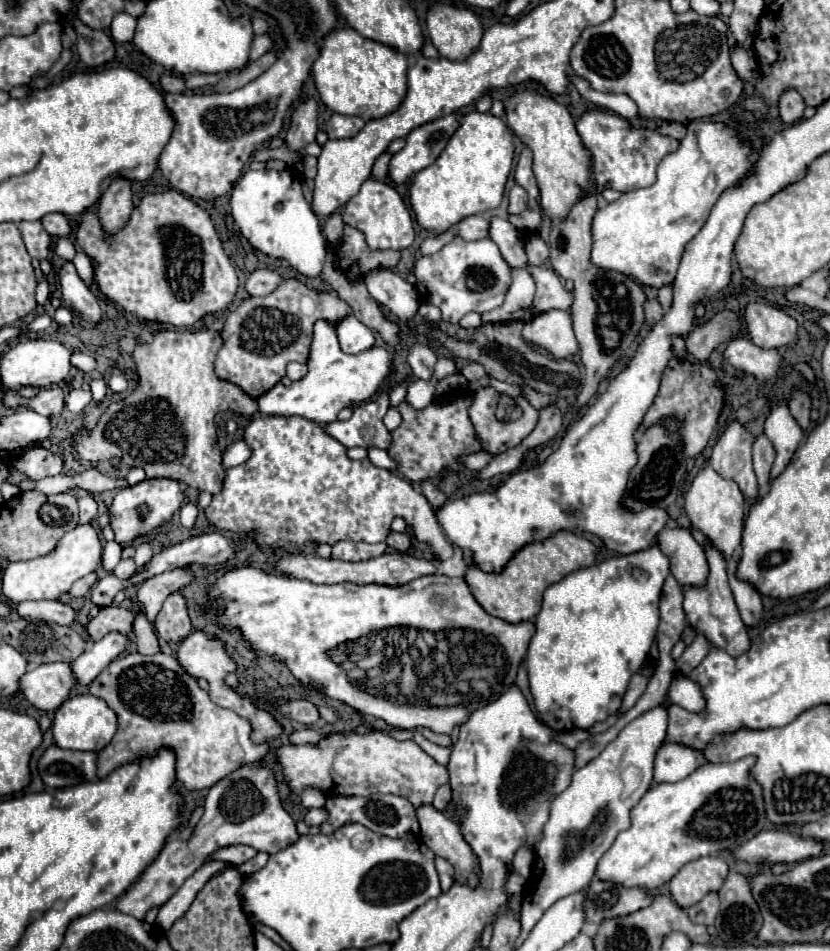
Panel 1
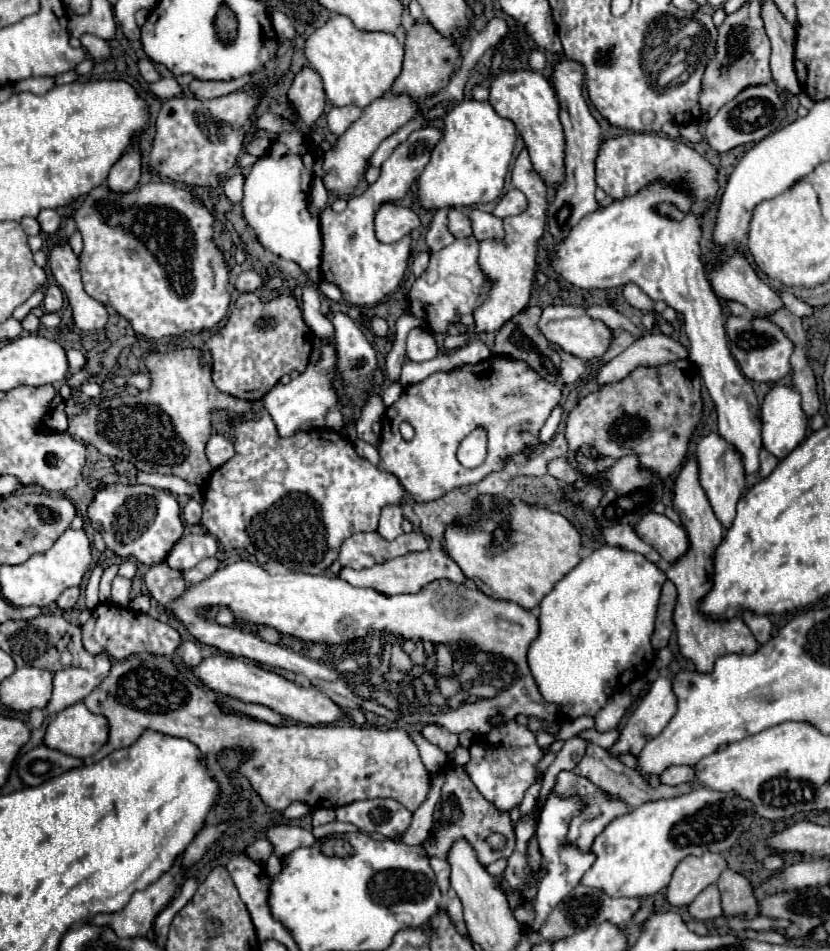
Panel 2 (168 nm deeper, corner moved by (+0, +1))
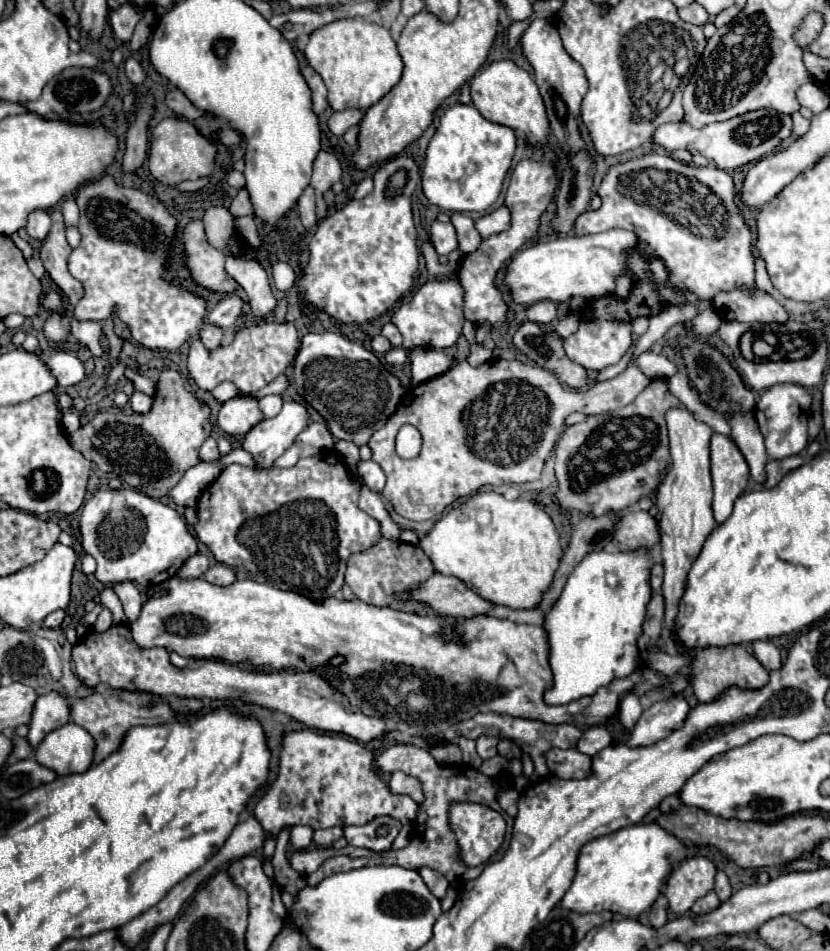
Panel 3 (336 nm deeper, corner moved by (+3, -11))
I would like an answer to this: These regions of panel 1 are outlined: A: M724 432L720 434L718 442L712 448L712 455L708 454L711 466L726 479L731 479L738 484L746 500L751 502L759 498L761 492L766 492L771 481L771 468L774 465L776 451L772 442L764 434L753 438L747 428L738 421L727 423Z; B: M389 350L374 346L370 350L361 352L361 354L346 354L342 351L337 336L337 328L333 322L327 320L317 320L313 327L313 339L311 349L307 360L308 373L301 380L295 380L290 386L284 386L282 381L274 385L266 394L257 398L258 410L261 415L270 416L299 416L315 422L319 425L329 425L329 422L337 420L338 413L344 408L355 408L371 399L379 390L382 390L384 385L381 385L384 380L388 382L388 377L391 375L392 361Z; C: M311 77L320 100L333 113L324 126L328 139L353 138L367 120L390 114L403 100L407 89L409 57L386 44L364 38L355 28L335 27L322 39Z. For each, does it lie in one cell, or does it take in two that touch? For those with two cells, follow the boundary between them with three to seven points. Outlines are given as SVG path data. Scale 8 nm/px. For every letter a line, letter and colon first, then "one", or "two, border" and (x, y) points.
A: two, border (755, 439), (752, 445), (752, 467), (760, 492)
B: one
C: two, border (333, 113), (357, 114), (365, 121)

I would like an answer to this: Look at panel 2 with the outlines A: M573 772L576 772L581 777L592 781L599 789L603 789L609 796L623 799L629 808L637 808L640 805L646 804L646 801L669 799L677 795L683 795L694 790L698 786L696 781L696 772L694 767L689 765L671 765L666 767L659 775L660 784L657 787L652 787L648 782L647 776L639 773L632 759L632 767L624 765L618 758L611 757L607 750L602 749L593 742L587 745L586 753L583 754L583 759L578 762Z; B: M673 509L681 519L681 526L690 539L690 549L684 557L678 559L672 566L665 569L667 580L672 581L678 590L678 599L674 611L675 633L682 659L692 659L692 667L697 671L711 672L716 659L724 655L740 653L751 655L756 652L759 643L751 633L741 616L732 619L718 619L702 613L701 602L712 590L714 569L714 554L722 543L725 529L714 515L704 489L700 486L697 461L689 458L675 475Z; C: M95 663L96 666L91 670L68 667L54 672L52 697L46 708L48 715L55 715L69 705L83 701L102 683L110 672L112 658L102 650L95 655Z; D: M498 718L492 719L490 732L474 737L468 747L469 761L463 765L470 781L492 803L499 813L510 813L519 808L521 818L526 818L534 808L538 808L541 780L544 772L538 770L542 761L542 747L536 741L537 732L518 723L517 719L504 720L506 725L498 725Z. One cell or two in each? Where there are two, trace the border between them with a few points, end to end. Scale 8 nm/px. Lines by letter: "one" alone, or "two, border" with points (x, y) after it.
A: two, border (695, 781), (677, 785), (661, 783)
B: one
C: one
D: two, border (539, 783), (532, 784), (525, 791), (518, 805), (519, 807)

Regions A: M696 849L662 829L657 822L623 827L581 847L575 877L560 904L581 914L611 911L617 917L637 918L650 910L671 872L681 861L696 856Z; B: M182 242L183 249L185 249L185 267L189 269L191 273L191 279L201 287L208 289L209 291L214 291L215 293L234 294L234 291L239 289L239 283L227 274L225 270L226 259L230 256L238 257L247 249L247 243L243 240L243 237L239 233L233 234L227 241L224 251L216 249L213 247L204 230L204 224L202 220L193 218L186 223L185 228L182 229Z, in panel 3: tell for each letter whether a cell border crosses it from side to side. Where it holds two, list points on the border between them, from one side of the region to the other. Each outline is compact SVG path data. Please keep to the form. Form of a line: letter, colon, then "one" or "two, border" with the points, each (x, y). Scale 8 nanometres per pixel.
A: one
B: one

